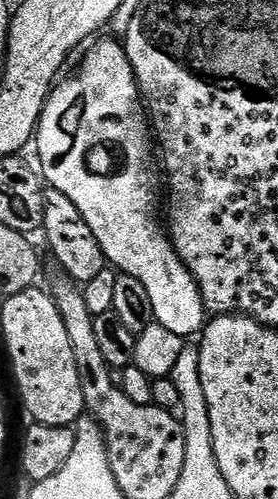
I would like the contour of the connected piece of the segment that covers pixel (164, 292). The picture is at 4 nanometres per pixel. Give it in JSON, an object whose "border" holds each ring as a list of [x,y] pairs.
{"border":[[[119,40],[99,41],[85,55],[80,70],[69,81],[61,80],[48,94],[34,138],[36,153],[40,156],[38,169],[51,188],[62,191],[62,195],[82,211],[82,219],[86,219],[90,231],[94,231],[94,239],[98,239],[105,258],[120,273],[130,274],[146,287],[154,321],[182,338],[195,338],[206,324],[204,300],[192,273],[180,262],[161,218],[160,221],[156,218],[156,177],[152,174],[154,145],[150,140],[149,118],[142,115],[140,87],[123,44]]]}

